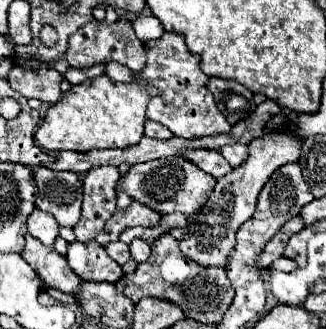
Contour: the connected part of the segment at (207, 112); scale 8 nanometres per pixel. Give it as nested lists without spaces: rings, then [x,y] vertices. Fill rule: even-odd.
[[[163,33],[163,37],[155,41],[147,41],[145,51],[147,51],[147,63],[141,71],[129,71],[127,65],[111,61],[107,63],[105,73],[113,83],[143,81],[161,91],[161,95],[149,101],[149,109],[147,109],[149,119],[169,127],[177,137],[185,137],[185,139],[231,131],[229,121],[217,109],[213,95],[205,87],[209,77],[201,71],[199,57],[187,49],[185,37],[181,37],[181,33]]]

